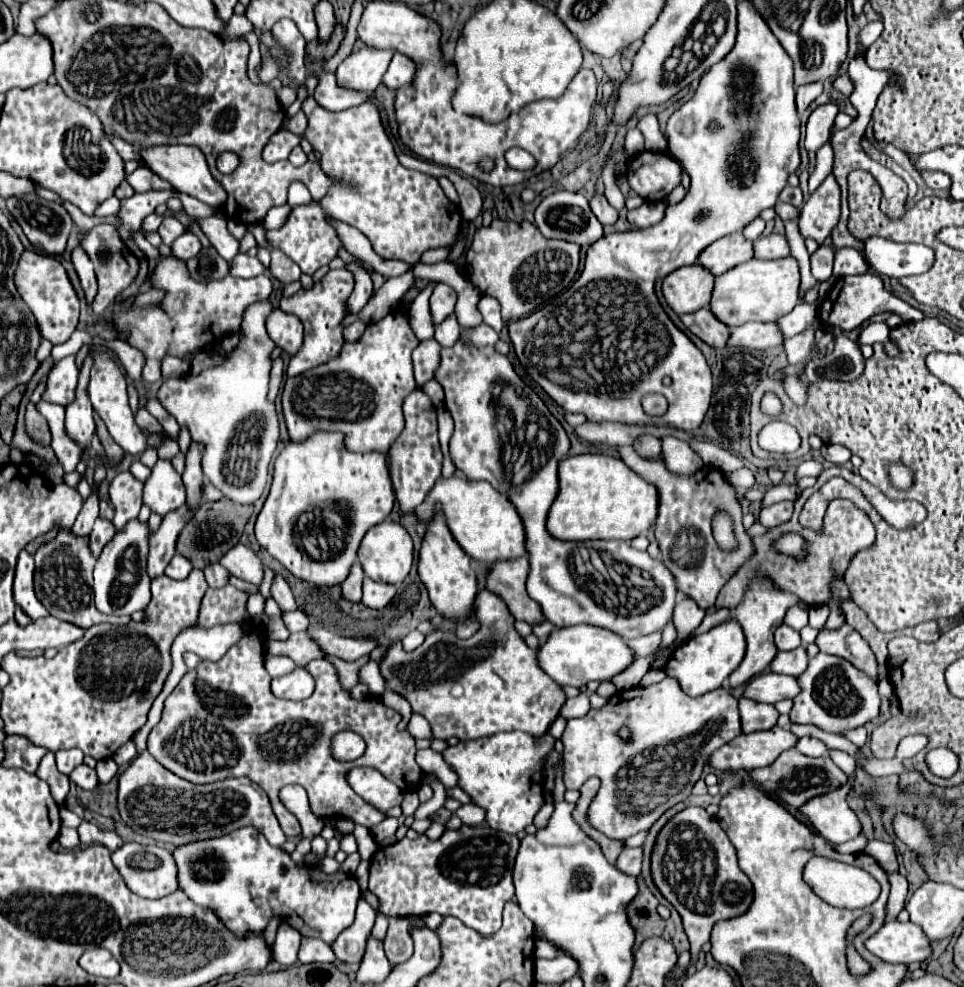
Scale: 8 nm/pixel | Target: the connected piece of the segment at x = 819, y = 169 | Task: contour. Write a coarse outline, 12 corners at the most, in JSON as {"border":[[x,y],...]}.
{"border":[[831,138],[817,150],[809,176],[809,194],[829,176],[833,166]]}

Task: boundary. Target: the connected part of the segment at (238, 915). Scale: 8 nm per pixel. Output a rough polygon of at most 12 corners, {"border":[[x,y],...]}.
{"border":[[255,826],[177,846],[179,888],[235,938],[269,920],[327,944],[355,876],[299,866]]}

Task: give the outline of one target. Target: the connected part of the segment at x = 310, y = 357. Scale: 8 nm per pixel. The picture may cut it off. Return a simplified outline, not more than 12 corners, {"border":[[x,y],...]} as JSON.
{"border":[[331,270],[311,290],[281,298],[305,342],[287,376],[325,364],[343,346],[341,320],[355,276]]}

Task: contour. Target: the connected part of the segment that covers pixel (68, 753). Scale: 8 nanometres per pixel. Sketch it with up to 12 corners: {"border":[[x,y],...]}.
{"border":[[57,750],[59,772],[71,770],[83,762],[81,750]]}

